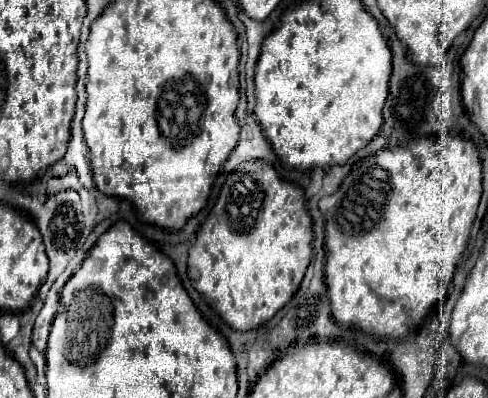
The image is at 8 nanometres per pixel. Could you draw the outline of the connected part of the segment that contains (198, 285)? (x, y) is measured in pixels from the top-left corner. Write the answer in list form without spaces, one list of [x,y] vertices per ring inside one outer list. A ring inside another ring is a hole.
[[[253,159],[247,167],[227,175],[213,209],[197,231],[195,243],[189,247],[189,279],[193,281],[193,287],[213,303],[229,327],[239,331],[257,329],[299,289],[311,261],[311,241],[313,229],[305,191],[291,181],[283,181],[269,163]]]

